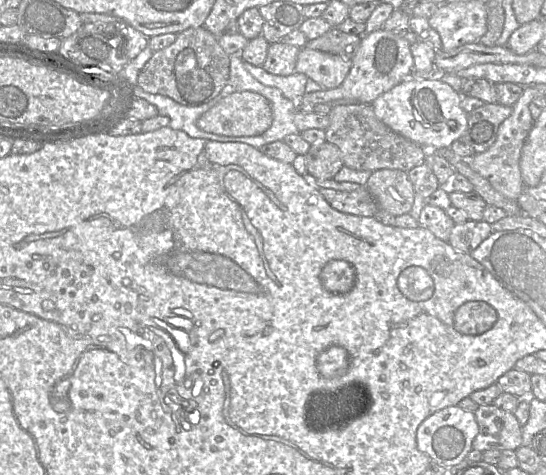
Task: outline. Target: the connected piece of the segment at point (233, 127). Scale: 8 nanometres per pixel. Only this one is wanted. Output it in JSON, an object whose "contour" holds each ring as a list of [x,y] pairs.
{"contour":[[[252,91],[232,93],[202,114],[197,126],[209,133],[228,137],[259,136],[273,122],[270,102]]]}

